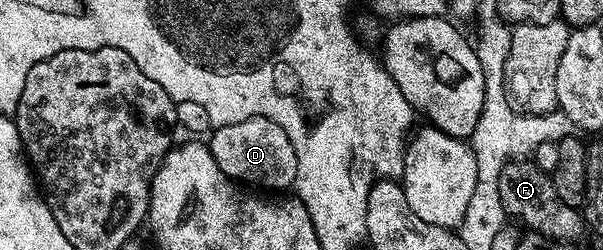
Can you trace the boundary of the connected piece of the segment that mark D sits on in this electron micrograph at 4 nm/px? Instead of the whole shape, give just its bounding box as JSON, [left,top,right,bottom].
[208,117,298,191]

